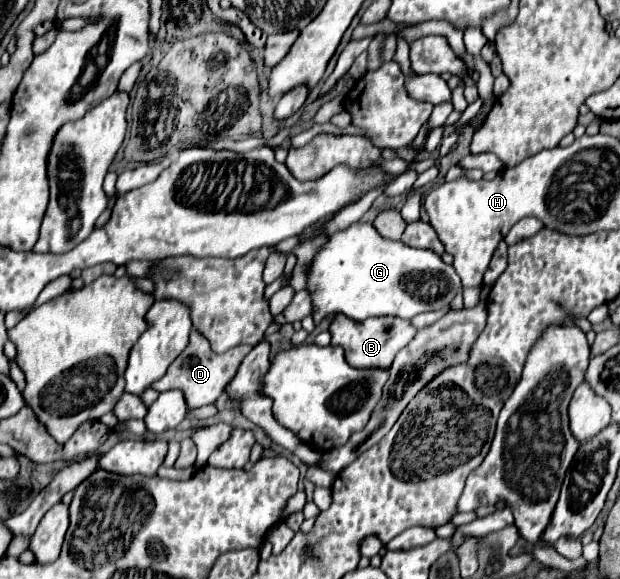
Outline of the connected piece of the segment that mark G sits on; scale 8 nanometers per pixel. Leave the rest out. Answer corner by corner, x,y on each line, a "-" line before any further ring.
362,221
328,235
328,241
316,251
308,265
306,281
316,325
324,317
338,313
354,321
380,315
412,319
418,313
446,307
460,287
462,283
454,267
446,265
436,253
384,239
374,225

